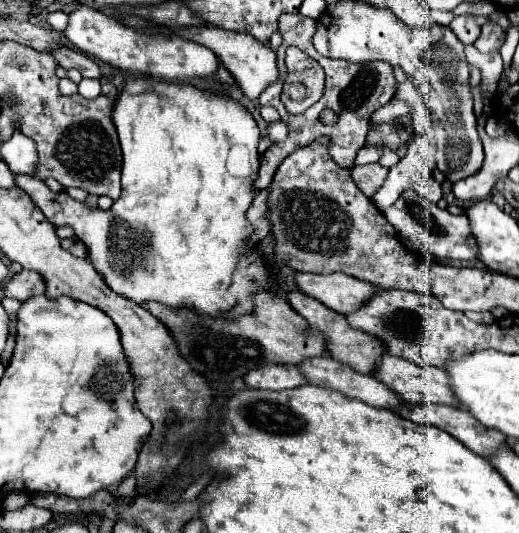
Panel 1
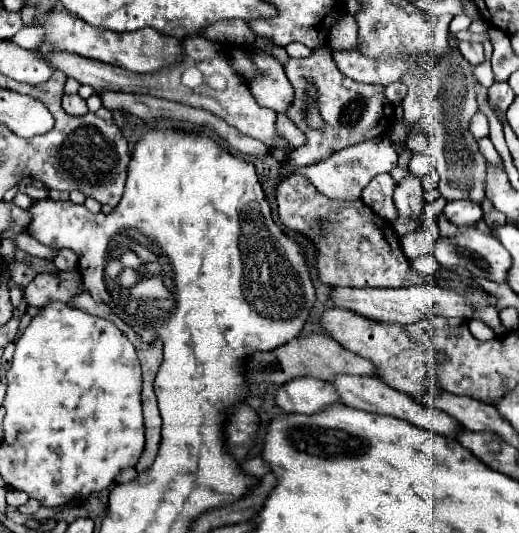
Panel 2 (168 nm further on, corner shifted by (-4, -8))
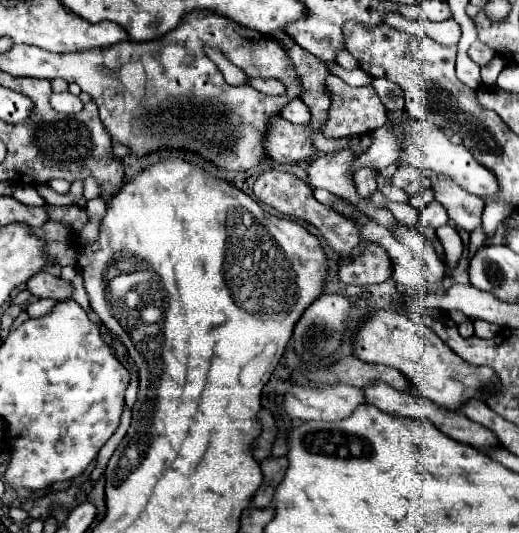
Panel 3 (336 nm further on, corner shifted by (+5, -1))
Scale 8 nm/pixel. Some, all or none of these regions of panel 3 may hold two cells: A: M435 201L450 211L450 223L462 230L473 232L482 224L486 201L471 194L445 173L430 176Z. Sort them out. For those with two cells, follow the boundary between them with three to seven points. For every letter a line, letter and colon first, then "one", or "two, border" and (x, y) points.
A: one

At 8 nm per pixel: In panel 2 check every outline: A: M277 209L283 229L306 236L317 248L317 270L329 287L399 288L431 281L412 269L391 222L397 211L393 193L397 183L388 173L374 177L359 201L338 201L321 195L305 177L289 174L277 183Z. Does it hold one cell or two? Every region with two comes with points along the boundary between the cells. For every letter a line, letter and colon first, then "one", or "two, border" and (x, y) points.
A: two, border (361, 199), (375, 214), (390, 222)

